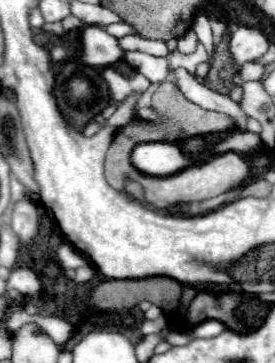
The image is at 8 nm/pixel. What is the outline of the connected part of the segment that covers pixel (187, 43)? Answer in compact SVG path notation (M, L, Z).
M189 29L185 35L181 35L181 37L179 37L177 51L179 51L179 53L183 53L183 55L189 55L189 53L193 53L193 51L195 51L195 47L197 47L197 35L195 35L195 31L193 31L193 29Z

